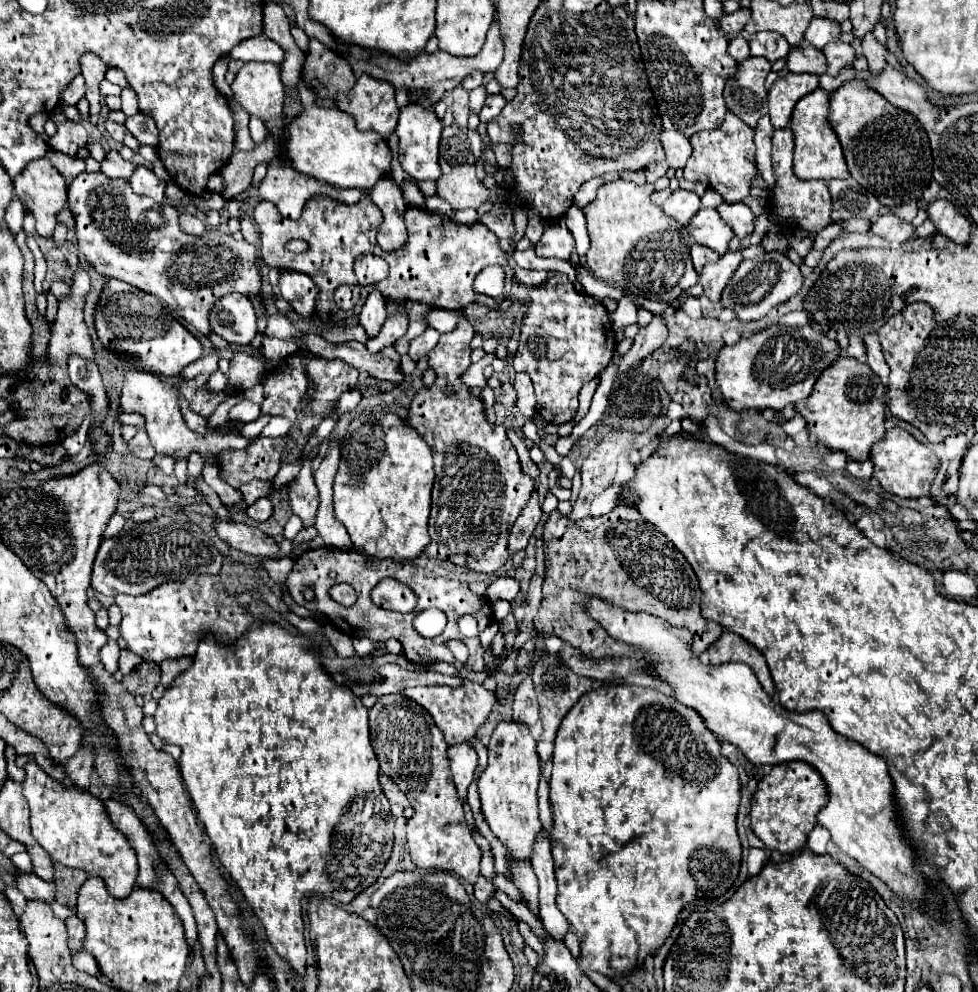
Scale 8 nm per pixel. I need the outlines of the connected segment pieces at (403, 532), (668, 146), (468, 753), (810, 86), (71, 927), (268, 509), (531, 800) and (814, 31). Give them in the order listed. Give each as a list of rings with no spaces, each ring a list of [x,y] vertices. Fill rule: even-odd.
[[[360,414],[350,422],[340,444],[340,466],[334,478],[334,518],[348,530],[354,550],[370,556],[370,560],[414,560],[430,544],[428,514],[432,484],[432,450],[416,430],[404,424],[396,414]]]
[[[664,130],[660,134],[660,142],[662,142],[662,148],[666,152],[666,162],[670,164],[670,168],[682,168],[686,164],[686,160],[690,158],[688,138],[684,138],[682,134]]]
[[[456,744],[448,748],[448,758],[452,762],[452,774],[454,774],[454,782],[456,782],[460,800],[464,800],[468,786],[474,778],[474,770],[478,766],[476,750],[470,744]]]
[[[786,74],[778,78],[768,92],[768,116],[774,128],[786,128],[790,124],[796,102],[818,88],[818,74]]]
[[[68,916],[66,920],[66,928],[68,928],[68,944],[72,950],[80,950],[84,944],[84,924],[76,918],[76,916]]]
[[[260,498],[252,506],[248,506],[246,514],[256,522],[266,522],[272,516],[272,502],[268,498]]]
[[[500,722],[490,738],[488,766],[478,780],[478,792],[482,802],[482,816],[490,826],[490,832],[506,848],[508,864],[524,862],[532,858],[534,842],[542,832],[538,820],[538,782],[540,762],[536,756],[536,740],[528,726],[520,722]]]
[[[812,18],[810,26],[804,32],[804,40],[808,40],[814,48],[822,48],[828,42],[838,40],[840,36],[840,24],[826,18]]]

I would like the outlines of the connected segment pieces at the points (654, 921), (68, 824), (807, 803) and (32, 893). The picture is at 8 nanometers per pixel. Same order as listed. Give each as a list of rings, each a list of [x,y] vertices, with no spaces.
[[[620,684],[620,686],[602,686],[602,688],[598,688],[598,690],[590,690],[590,692],[586,692],[586,696],[582,696],[582,700],[578,700],[578,704],[574,704],[574,708],[572,708],[572,710],[570,710],[570,712],[568,712],[568,714],[566,714],[566,720],[562,720],[562,724],[560,724],[560,728],[558,728],[558,732],[556,732],[556,740],[554,740],[554,768],[552,768],[552,778],[550,778],[550,806],[552,806],[552,816],[554,816],[554,830],[552,830],[552,856],[554,856],[554,866],[556,866],[556,880],[558,880],[558,896],[556,896],[556,906],[558,906],[558,910],[560,910],[560,912],[562,912],[562,914],[564,914],[564,916],[566,916],[566,920],[568,920],[568,924],[570,924],[570,926],[572,926],[572,928],[574,928],[574,932],[576,932],[576,936],[578,936],[578,940],[580,940],[580,942],[588,942],[588,940],[592,940],[592,942],[594,942],[594,936],[596,936],[596,938],[598,938],[598,940],[608,940],[608,952],[610,952],[610,960],[608,960],[608,964],[610,964],[610,968],[612,968],[612,970],[614,970],[614,972],[616,972],[616,974],[620,974],[620,976],[628,976],[628,974],[630,974],[630,972],[632,972],[632,970],[634,970],[634,968],[636,968],[636,966],[640,966],[640,964],[642,964],[642,962],[644,962],[644,958],[646,958],[646,954],[650,954],[650,952],[654,952],[654,950],[656,950],[656,948],[660,948],[660,946],[662,946],[662,944],[664,944],[664,942],[666,942],[666,938],[668,938],[668,936],[670,936],[670,932],[672,932],[672,928],[674,928],[674,926],[676,926],[676,922],[678,922],[678,916],[680,916],[680,912],[682,912],[682,910],[684,910],[684,908],[686,908],[686,906],[688,906],[688,904],[690,904],[690,902],[694,902],[694,900],[696,900],[696,898],[718,898],[718,896],[722,896],[722,894],[724,894],[724,892],[726,892],[726,890],[728,890],[728,888],[730,888],[730,886],[732,886],[732,884],[734,884],[734,880],[736,880],[736,878],[738,878],[738,870],[740,870],[740,858],[742,858],[742,846],[740,846],[740,838],[738,838],[738,832],[736,832],[736,814],[738,814],[738,804],[740,804],[740,780],[738,780],[738,770],[736,770],[736,766],[732,766],[732,764],[730,764],[730,762],[728,762],[728,760],[726,760],[726,758],[724,758],[724,756],[722,756],[722,754],[720,754],[720,742],[718,742],[718,740],[716,740],[716,736],[714,736],[714,734],[712,734],[712,732],[710,732],[710,730],[708,730],[708,728],[706,728],[706,724],[704,724],[704,722],[702,722],[702,716],[700,716],[700,722],[694,722],[694,720],[698,720],[698,714],[696,714],[696,712],[694,712],[694,710],[692,710],[692,708],[686,708],[686,706],[682,706],[682,704],[678,704],[678,702],[676,702],[676,700],[674,700],[674,698],[672,698],[672,696],[666,696],[666,694],[662,694],[662,692],[658,692],[658,690],[654,690],[654,688],[640,688],[640,686],[628,686],[628,684]]]
[[[28,762],[24,772],[26,778],[22,782],[22,794],[30,806],[30,828],[36,842],[54,862],[84,870],[90,876],[98,876],[104,880],[110,896],[118,900],[126,898],[132,892],[138,876],[136,852],[130,848],[126,836],[112,826],[104,804],[86,790],[80,792],[54,780],[50,774],[38,768],[36,762]]]
[[[802,762],[776,764],[770,774],[766,774],[752,796],[750,820],[754,834],[766,844],[768,850],[778,852],[798,852],[806,846],[810,830],[816,826],[816,814],[826,804],[826,786],[820,774]]]
[[[16,872],[16,888],[30,900],[44,900],[44,902],[52,902],[54,900],[54,892],[56,886],[48,884],[44,880],[40,880],[38,876],[30,874],[30,872]]]

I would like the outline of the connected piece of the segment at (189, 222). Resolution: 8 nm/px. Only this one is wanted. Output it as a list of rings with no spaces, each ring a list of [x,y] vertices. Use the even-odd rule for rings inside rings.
[[[182,212],[180,214],[180,228],[186,232],[186,234],[192,234],[192,236],[202,236],[202,232],[206,230],[204,222],[198,220],[198,216],[190,214],[190,212]]]

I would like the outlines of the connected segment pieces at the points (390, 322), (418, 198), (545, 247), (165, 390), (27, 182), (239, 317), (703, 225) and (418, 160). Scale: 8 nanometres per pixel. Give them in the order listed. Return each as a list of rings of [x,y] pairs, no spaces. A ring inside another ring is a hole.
[[[396,314],[396,316],[390,316],[386,320],[386,324],[382,326],[382,332],[378,338],[372,338],[368,340],[368,348],[372,354],[378,354],[382,348],[386,346],[392,346],[396,340],[400,340],[404,334],[406,334],[406,328],[408,328],[408,320],[406,320],[406,314]]]
[[[402,184],[402,192],[404,192],[404,200],[408,206],[414,206],[414,208],[424,206],[424,194],[418,190],[416,184]]]
[[[554,220],[546,226],[542,238],[534,246],[536,254],[540,258],[560,258],[560,260],[570,260],[570,254],[574,252],[574,238],[564,224],[564,220]]]
[[[130,368],[126,372],[126,382],[124,382],[122,396],[120,396],[122,410],[138,412],[146,418],[148,436],[150,436],[150,442],[156,448],[156,452],[172,456],[174,460],[184,460],[192,452],[198,452],[202,458],[210,458],[210,456],[218,456],[218,452],[222,452],[222,450],[248,448],[256,440],[256,438],[244,438],[244,436],[234,436],[234,434],[213,432],[207,436],[201,436],[192,432],[180,414],[178,396],[180,396],[180,392],[174,386],[166,384],[166,380],[162,380],[160,376],[156,376],[152,372],[142,372],[142,370],[134,370],[134,368]]]
[[[48,158],[42,160],[32,160],[28,168],[24,168],[16,178],[12,178],[14,184],[14,196],[24,202],[28,210],[32,210],[36,218],[36,232],[40,236],[52,236],[54,226],[56,226],[56,214],[66,208],[66,180],[62,180],[62,174],[50,164]]]
[[[242,294],[222,296],[208,316],[212,332],[220,334],[230,344],[246,346],[256,336],[256,310]]]
[[[700,208],[686,226],[686,230],[698,244],[716,250],[718,254],[728,252],[728,242],[734,236],[732,228],[720,218],[714,208]]]
[[[408,104],[406,108],[400,108],[400,118],[396,126],[396,134],[400,138],[398,154],[400,164],[404,172],[408,172],[412,178],[420,180],[438,180],[440,166],[438,166],[438,144],[440,144],[440,132],[442,122],[434,114],[434,110],[422,108],[420,104]]]

